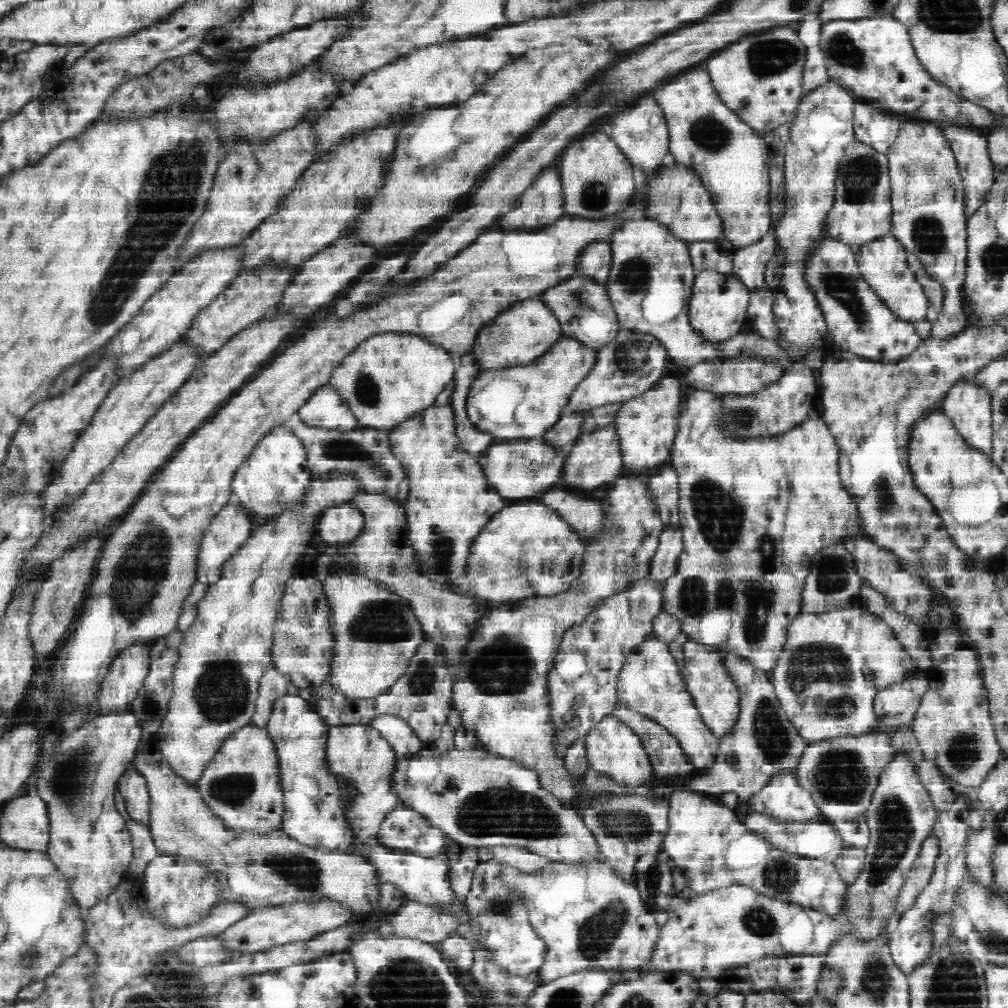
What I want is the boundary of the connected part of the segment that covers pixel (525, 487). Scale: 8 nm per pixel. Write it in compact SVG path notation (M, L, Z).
M542 437L501 440L488 448L480 458L480 465L488 480L498 488L498 493L508 500L519 501L534 498L548 486L561 482L570 458L570 447L552 445Z

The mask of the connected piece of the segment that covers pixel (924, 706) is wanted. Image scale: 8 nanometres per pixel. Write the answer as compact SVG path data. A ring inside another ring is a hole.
M961 646L956 652L947 656L940 666L930 666L924 673L929 680L928 688L922 695L917 713L913 716L913 731L921 746L920 753L926 760L934 763L945 777L967 789L978 788L1001 759L1000 745L997 743L989 714L981 665L974 648Z

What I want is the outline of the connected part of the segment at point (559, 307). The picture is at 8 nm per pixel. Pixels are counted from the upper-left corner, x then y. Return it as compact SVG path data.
M579 273L566 279L555 287L544 291L540 296L555 313L563 325L564 338L576 340L590 351L597 352L609 342L615 340L621 330L616 306L610 298L607 285L598 284L593 277Z

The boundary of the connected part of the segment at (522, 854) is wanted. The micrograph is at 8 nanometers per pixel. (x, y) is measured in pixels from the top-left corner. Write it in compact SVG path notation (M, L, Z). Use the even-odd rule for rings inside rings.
M498 845L491 849L494 853L493 858L512 868L518 868L524 874L540 870L549 861L545 856L517 846Z

